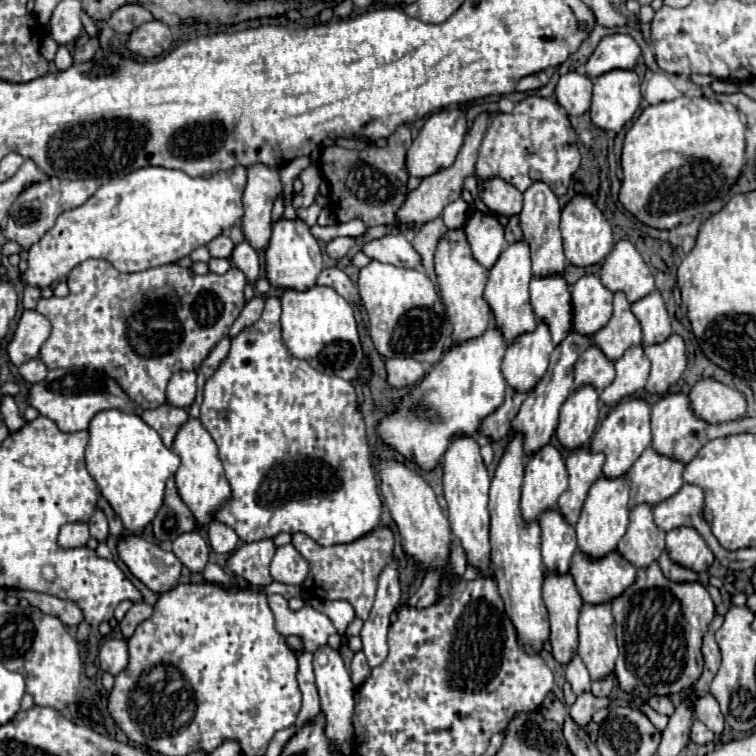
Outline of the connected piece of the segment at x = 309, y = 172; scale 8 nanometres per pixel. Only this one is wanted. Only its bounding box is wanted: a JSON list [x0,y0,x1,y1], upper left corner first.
[292,165,324,209]

